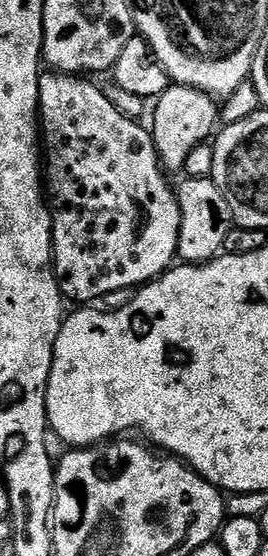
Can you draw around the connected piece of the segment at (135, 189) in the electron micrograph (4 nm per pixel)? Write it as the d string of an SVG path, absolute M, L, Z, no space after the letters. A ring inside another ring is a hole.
M45 71L41 74L39 83L39 133L43 138L43 181L47 186L47 201L51 206L53 218L53 272L57 275L57 286L62 294L77 303L93 303L96 297L109 297L112 293L121 293L124 289L136 290L138 287L149 284L174 268L178 260L177 244L179 243L179 227L181 226L181 212L177 202L174 186L164 177L162 166L155 163L157 148L153 145L153 135L132 117L123 116L107 99L104 88L99 84L92 85L92 80L82 79L77 75Z

